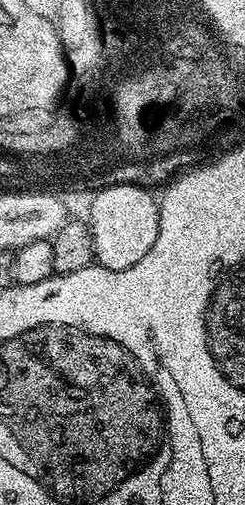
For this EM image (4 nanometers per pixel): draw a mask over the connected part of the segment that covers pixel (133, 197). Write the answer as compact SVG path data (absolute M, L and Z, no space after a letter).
M113 184L102 188L94 194L95 202L91 205L91 217L89 216L89 228L95 239L95 261L102 265L104 270L128 269L133 263L141 263L145 255L157 243L160 225L161 205L150 188L141 185Z

